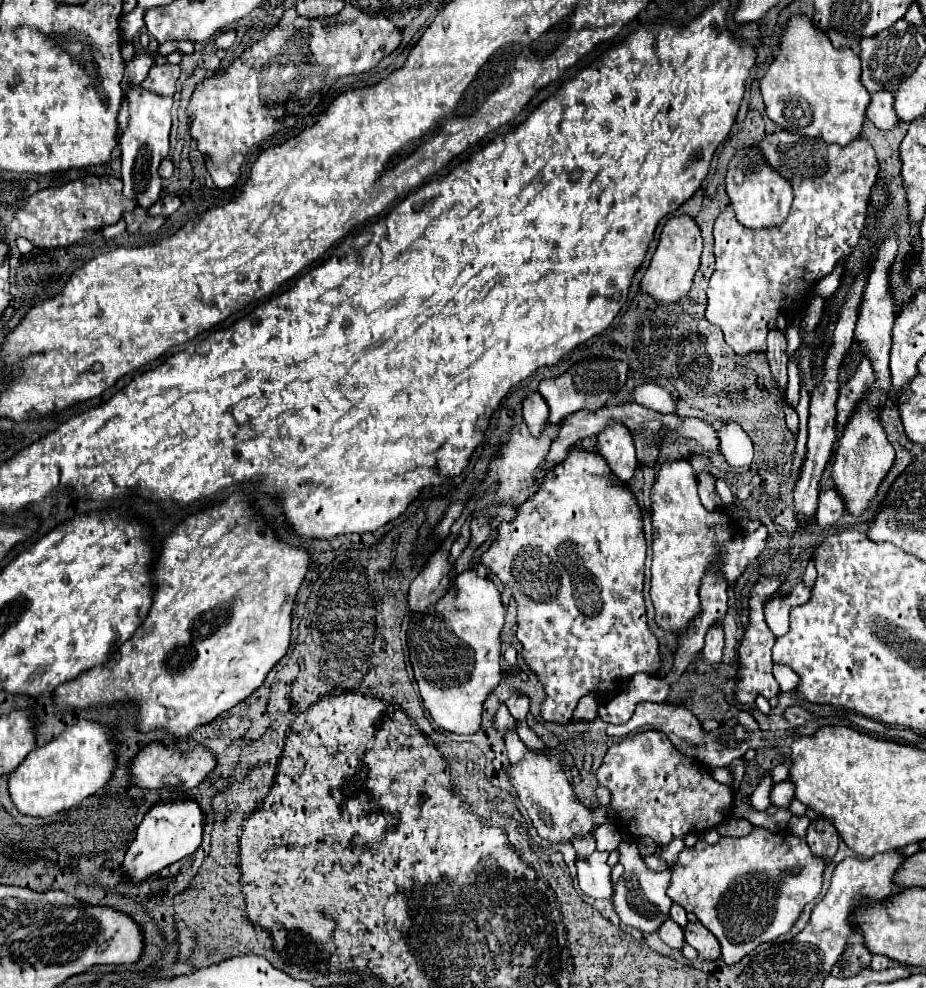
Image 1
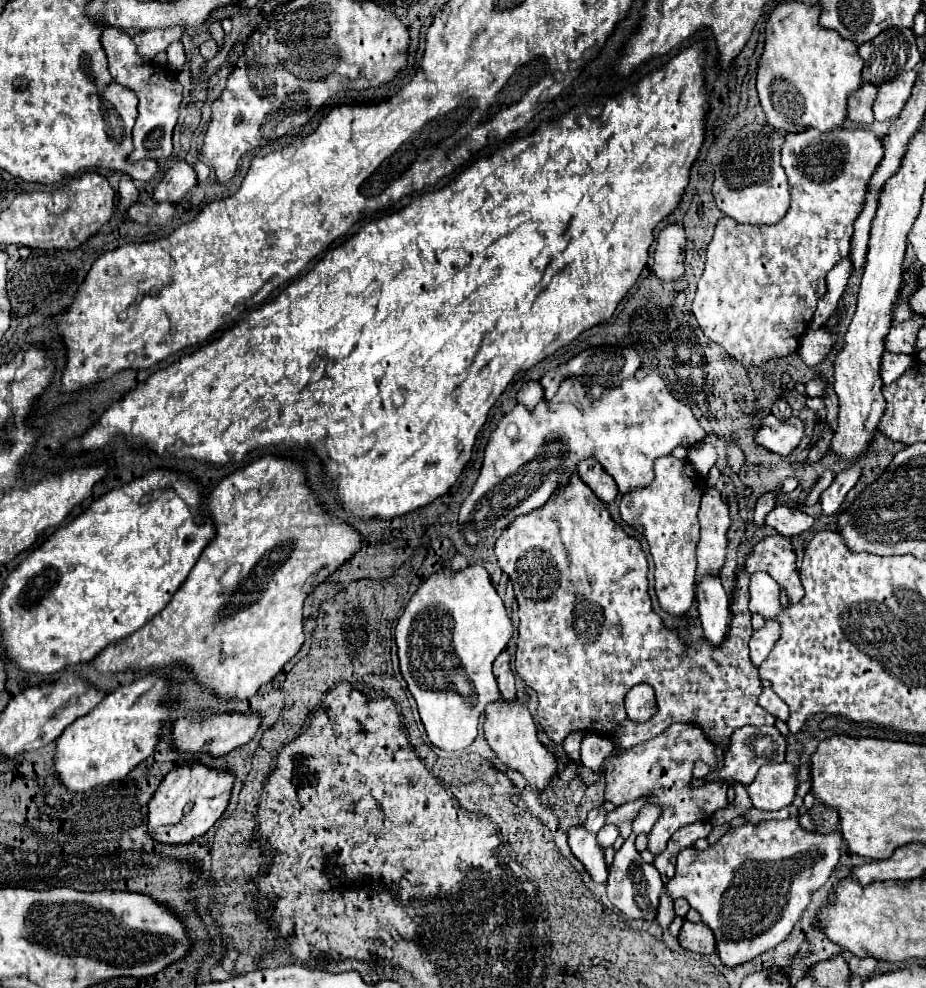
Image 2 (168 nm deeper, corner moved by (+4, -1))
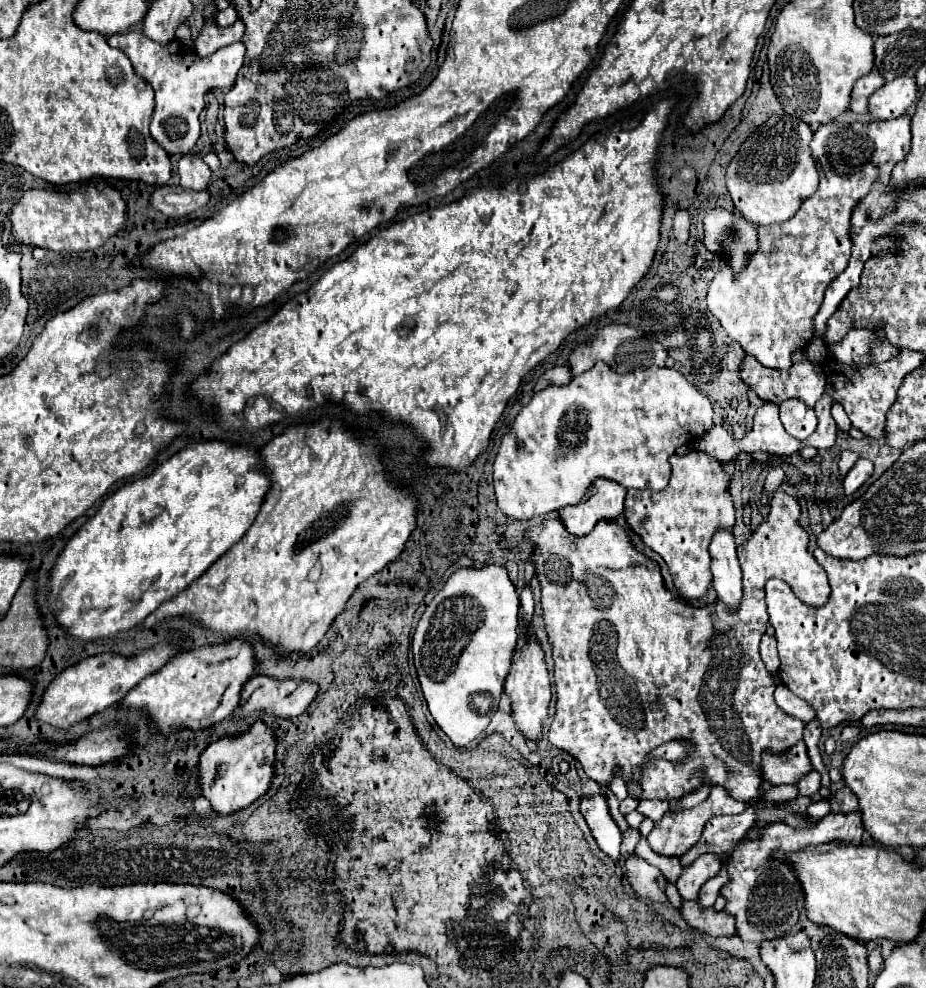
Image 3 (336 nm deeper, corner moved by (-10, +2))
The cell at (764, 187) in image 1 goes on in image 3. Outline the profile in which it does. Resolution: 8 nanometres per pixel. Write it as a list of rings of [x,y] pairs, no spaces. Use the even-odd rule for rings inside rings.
[[[784,114],[772,116],[758,126],[740,146],[728,166],[726,184],[736,210],[740,210],[746,220],[756,226],[786,222],[798,212],[800,204],[816,192],[818,170],[810,154],[810,140],[812,128],[798,118]]]

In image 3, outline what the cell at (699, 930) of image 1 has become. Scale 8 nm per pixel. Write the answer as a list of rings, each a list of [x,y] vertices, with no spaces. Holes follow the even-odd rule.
[[[684,902],[682,906],[682,918],[686,924],[698,932],[704,932],[708,936],[734,936],[734,916],[726,912],[716,912],[714,908],[702,910],[698,902]]]

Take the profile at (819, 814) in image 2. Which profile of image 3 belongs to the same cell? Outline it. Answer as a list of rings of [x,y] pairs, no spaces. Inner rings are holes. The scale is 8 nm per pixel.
[[[840,788],[840,790],[836,790],[836,792],[828,798],[828,802],[830,802],[832,812],[848,814],[848,812],[858,810],[858,800],[856,800],[854,794],[850,794],[848,788]]]

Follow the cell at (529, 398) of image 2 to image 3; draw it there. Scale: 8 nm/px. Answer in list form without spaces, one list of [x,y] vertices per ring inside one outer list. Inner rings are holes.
[[[556,366],[542,376],[542,382],[546,382],[546,386],[566,386],[570,380],[572,378],[570,378],[566,366]]]

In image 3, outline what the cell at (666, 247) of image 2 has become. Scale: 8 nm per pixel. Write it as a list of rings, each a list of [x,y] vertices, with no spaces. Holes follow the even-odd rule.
[[[678,210],[674,216],[674,236],[678,242],[688,240],[688,230],[690,230],[690,218],[686,210]]]

